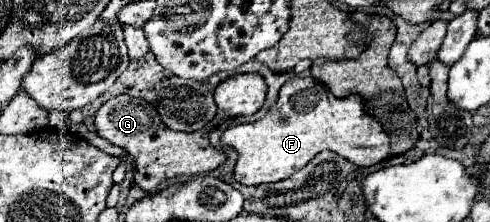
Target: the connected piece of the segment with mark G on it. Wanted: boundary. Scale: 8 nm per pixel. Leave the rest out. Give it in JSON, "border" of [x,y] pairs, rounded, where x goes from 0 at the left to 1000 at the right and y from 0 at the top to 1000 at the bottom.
{"border":[[[235,432],[194,505],[190,541],[194,541],[194,586],[210,631],[259,676],[259,694],[271,721],[276,829],[300,865],[324,838],[333,811],[357,793],[398,793],[398,784],[431,775],[459,730],[459,694],[427,658],[422,586],[406,586],[390,604],[345,586],[329,550],[320,495],[292,441]]]}

